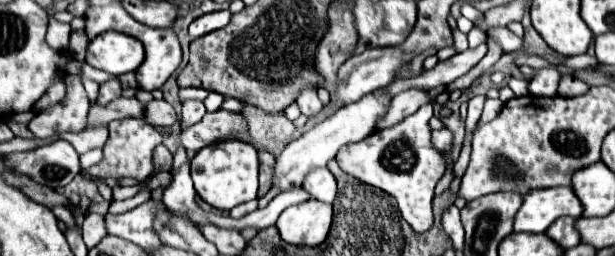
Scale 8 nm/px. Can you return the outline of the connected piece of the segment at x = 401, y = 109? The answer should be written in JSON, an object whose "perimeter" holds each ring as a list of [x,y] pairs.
{"perimeter":[[[410,89],[410,91],[404,91],[400,95],[396,95],[392,101],[390,101],[390,107],[388,111],[378,119],[376,123],[376,131],[382,131],[386,127],[394,127],[398,125],[400,121],[404,121],[404,117],[416,113],[422,105],[430,103],[426,91],[422,89]]]}

